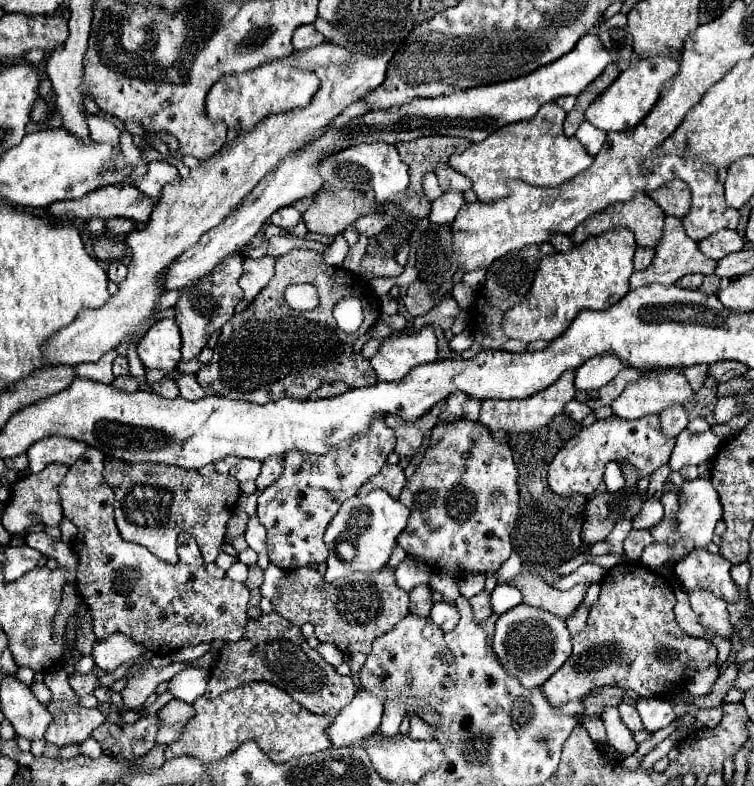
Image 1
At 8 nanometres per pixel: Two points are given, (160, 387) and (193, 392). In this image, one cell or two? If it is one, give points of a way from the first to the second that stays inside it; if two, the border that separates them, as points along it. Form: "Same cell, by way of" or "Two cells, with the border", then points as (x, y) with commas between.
Two cells, with the border (168, 374), (174, 380), (174, 383), (177, 384), (177, 388), (180, 392), (180, 395)

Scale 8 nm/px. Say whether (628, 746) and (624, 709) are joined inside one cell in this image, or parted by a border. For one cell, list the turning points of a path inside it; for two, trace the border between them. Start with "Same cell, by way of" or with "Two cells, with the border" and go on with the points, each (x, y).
Two cells, with the border (618, 707), (618, 711), (621, 715), (622, 721), (627, 725), (627, 728), (629, 728), (629, 730), (631, 730), (631, 732), (634, 733)

